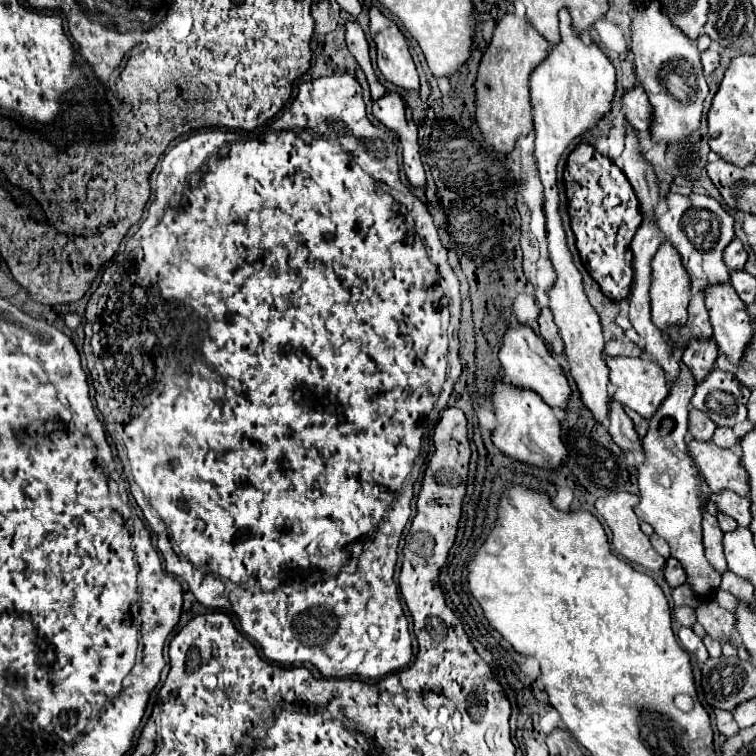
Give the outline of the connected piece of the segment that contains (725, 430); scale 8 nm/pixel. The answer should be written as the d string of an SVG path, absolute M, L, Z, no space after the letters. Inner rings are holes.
M717 427L711 441L717 447L723 447L723 449L731 449L737 443L737 439L735 439L735 435L733 435L733 431L729 427Z

